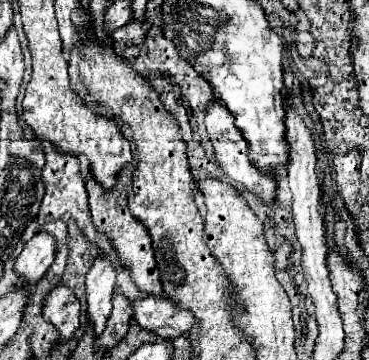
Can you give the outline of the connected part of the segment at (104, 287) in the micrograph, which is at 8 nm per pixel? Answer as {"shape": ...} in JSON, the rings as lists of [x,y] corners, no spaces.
{"shape":[[[99,254],[87,272],[87,318],[95,322],[95,334],[101,334],[107,326],[107,318],[111,314],[111,296],[115,290],[117,270],[113,264]]]}

